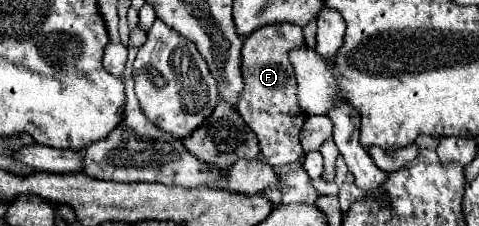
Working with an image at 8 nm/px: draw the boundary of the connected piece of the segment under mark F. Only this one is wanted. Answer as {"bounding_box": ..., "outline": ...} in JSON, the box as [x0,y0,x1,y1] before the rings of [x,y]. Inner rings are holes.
{"bounding_box":[237,22,305,166],"outline":[[[275,22],[251,32],[241,48],[241,74],[245,80],[243,96],[239,96],[237,110],[247,126],[257,134],[261,154],[269,166],[285,166],[297,162],[305,152],[299,144],[299,130],[305,116],[295,98],[295,74],[287,52],[303,44],[301,28],[287,22]]]}

